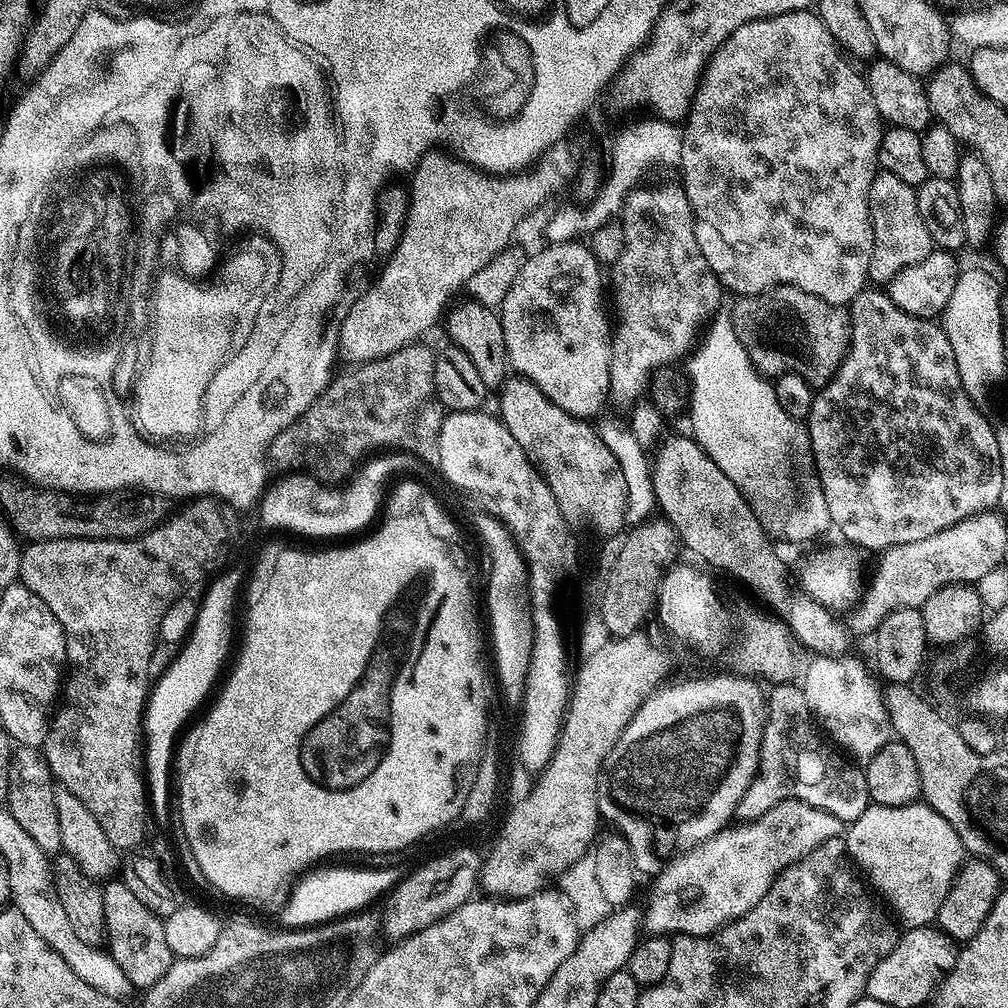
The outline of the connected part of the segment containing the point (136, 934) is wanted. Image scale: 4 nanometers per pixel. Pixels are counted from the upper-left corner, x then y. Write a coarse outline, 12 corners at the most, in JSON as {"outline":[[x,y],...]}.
{"outline":[[122,882],[103,885],[106,950],[133,989],[174,959],[161,917]]}

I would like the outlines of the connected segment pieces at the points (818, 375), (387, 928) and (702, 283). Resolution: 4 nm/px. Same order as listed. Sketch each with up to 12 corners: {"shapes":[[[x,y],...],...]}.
{"shapes":[[[781,284],[741,296],[734,334],[761,376],[816,390],[852,341],[847,307]],[[456,848],[407,873],[383,901],[402,941],[473,899],[481,857]],[[679,183],[633,188],[610,268],[625,409],[717,315]]]}

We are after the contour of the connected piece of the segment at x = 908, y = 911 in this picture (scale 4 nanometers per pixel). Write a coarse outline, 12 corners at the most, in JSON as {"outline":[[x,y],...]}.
{"outline":[[923,802],[847,825],[855,867],[905,929],[935,921],[961,864]]}

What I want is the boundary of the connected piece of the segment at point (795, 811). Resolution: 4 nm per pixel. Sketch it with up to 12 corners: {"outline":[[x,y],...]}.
{"outline":[[801,800],[655,873],[643,931],[711,936],[844,821]]}

